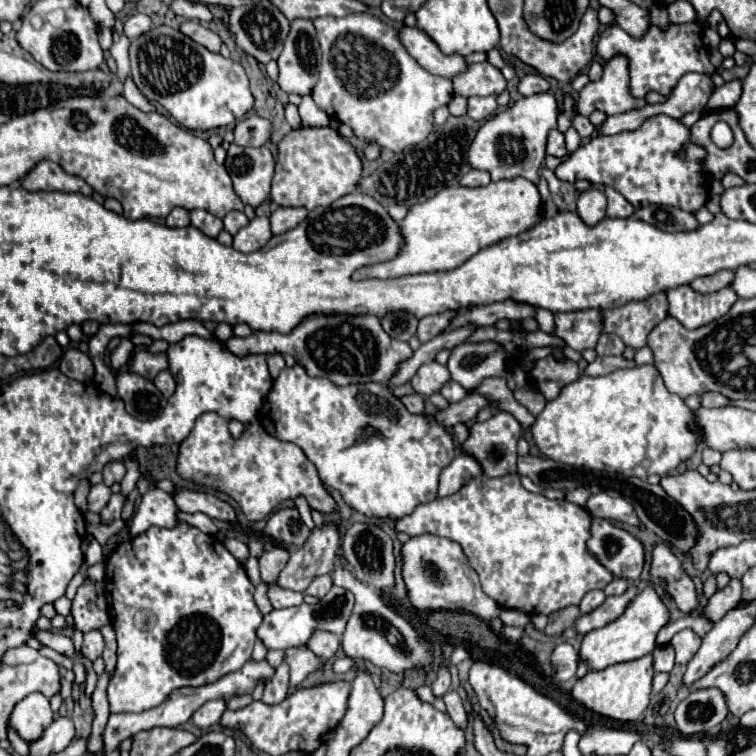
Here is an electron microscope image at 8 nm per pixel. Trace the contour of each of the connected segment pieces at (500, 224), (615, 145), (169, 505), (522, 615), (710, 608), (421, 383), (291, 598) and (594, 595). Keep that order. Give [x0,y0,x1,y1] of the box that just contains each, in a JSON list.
[[352,178,540,278],[554,114,706,212],[130,488,178,536],[500,608,530,626],[702,578,742,624],[410,362,450,396],[268,584,304,608],[580,590,606,614]]

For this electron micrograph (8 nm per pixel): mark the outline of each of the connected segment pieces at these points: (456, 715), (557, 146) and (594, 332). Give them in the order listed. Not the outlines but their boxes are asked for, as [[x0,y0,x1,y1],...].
[[442,692,468,730],[546,130,568,158],[556,310,602,352]]

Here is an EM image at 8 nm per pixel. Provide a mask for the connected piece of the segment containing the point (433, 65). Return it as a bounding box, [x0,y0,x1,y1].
[400,26,468,78]

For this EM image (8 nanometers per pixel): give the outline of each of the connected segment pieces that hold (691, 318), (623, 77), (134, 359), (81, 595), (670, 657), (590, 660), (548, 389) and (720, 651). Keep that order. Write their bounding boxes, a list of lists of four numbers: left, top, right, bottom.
[[666,286,738,328],[575,56,646,116],[126,350,168,380],[72,574,110,634],[654,644,674,672],[578,586,670,670],[530,356,580,402],[682,618,754,688]]

